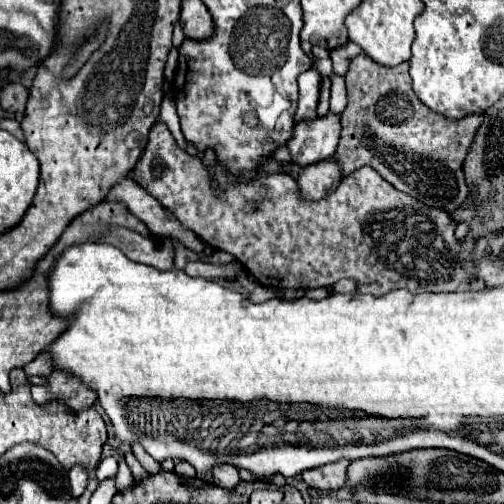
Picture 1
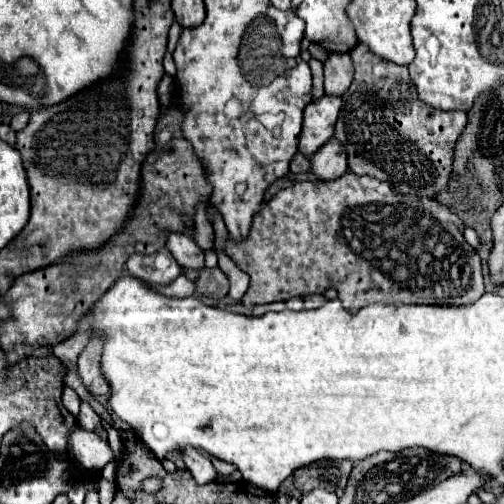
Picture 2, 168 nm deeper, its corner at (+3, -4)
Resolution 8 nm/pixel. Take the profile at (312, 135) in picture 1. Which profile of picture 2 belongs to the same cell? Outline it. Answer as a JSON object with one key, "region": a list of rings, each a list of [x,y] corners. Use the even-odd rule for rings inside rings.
{"region":[[[326,95],[306,105],[298,147],[306,157],[312,157],[334,135],[334,123],[338,119],[340,105],[342,105],[340,97]]]}

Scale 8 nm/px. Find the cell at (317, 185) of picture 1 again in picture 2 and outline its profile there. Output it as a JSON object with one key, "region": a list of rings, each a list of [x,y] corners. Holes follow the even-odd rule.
{"region":[[[334,137],[326,141],[326,145],[322,145],[322,149],[318,149],[318,153],[310,157],[310,161],[312,161],[312,173],[322,181],[338,179],[348,171],[346,151],[342,149],[342,145],[338,145],[338,139]]]}

